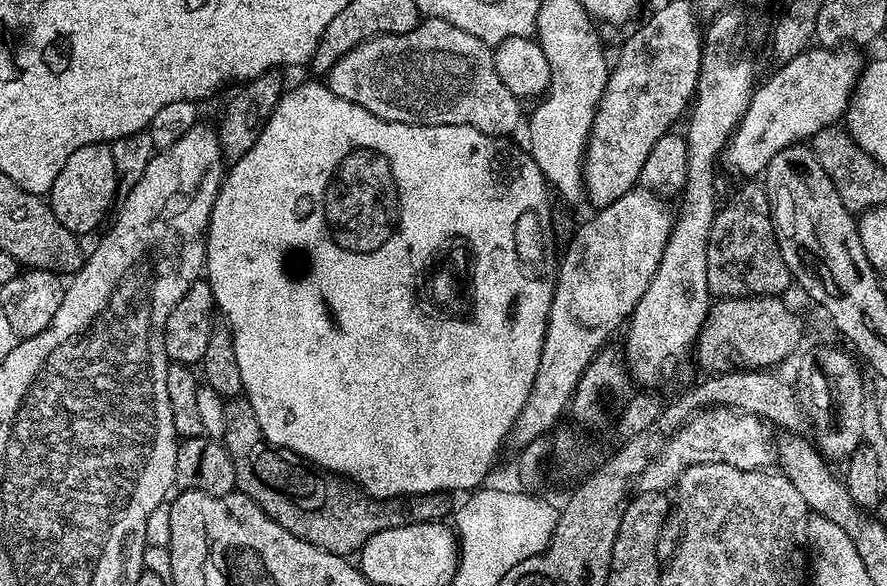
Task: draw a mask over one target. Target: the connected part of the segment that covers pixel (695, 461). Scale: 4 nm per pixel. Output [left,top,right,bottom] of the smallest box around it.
[638,405,774,493]

